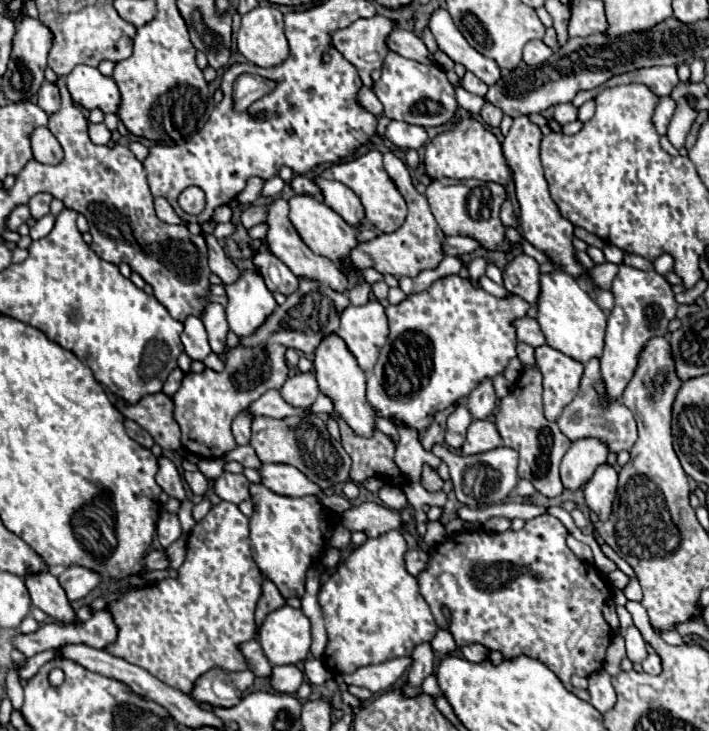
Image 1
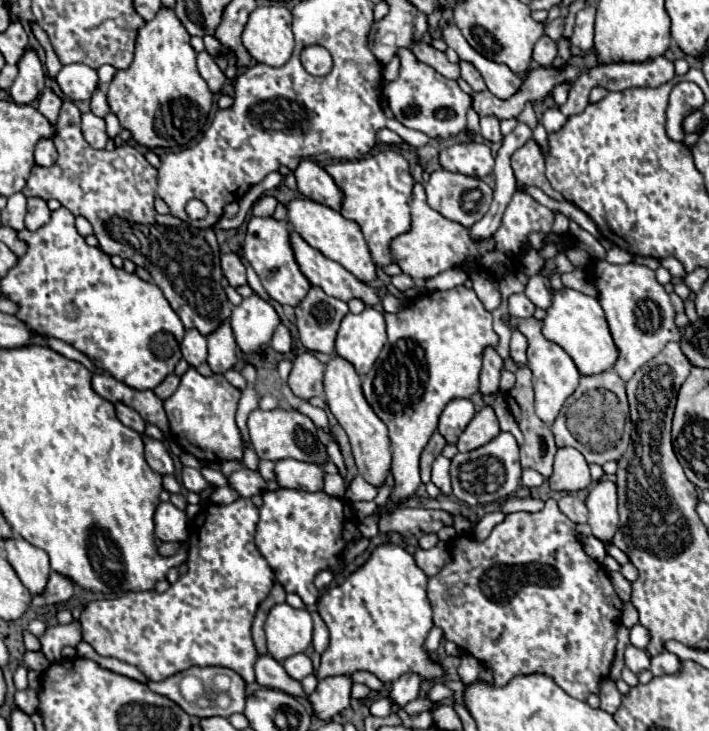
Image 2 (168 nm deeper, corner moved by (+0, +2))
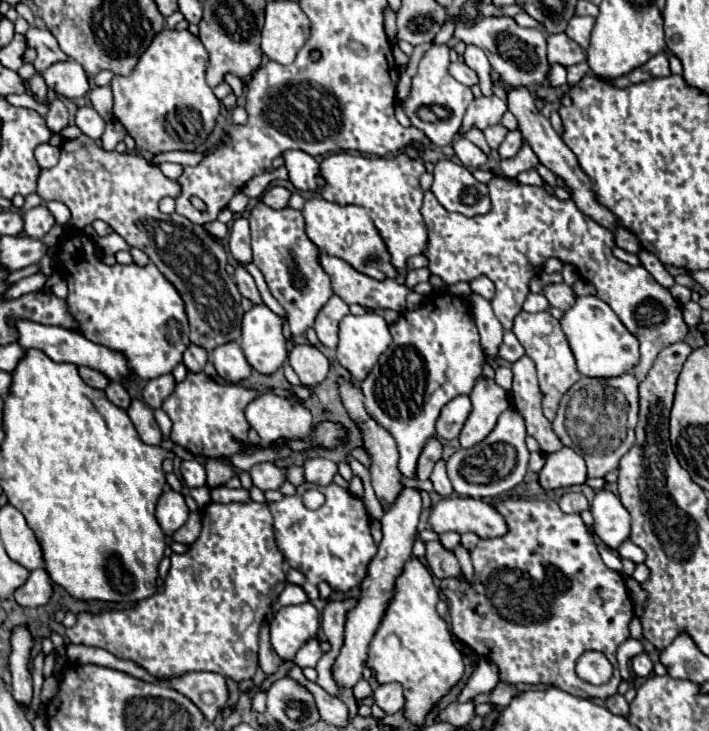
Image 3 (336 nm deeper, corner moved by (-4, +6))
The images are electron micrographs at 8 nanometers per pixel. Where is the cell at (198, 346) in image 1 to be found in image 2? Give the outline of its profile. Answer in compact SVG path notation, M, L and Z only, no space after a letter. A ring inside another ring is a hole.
M189 329L183 343L181 343L181 353L183 353L183 359L191 367L205 363L205 359L207 359L207 339L197 329Z

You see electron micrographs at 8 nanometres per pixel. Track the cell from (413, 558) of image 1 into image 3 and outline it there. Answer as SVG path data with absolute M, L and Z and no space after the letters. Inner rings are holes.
M431 541L427 543L427 565L431 569L431 573L439 579L445 579L445 577L455 577L455 575L461 575L461 567L459 567L459 561L455 557L453 551L447 551L441 541Z

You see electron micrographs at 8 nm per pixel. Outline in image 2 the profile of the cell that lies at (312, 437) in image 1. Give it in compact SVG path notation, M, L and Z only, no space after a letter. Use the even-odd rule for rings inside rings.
M281 407L271 409L271 411L255 409L249 413L247 429L249 429L251 447L255 449L259 459L281 461L281 459L291 457L291 459L319 463L319 465L329 459L325 445L321 445L321 441L317 439L317 427L313 425L313 421L295 409L281 409Z

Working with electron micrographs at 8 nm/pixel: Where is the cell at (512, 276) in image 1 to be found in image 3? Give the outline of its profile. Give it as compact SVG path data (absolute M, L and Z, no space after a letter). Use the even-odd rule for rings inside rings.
M565 283L545 285L543 295L547 297L547 301L549 301L553 307L557 307L557 309L561 309L561 311L567 311L567 309L575 303L575 293L573 293L571 287L565 285Z

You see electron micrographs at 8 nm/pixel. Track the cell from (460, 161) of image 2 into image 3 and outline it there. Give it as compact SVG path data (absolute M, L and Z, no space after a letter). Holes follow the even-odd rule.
M463 137L453 143L453 149L455 149L455 155L459 157L459 161L467 169L477 169L477 167L483 167L487 163L487 155L477 145L473 145L471 141L467 141Z

